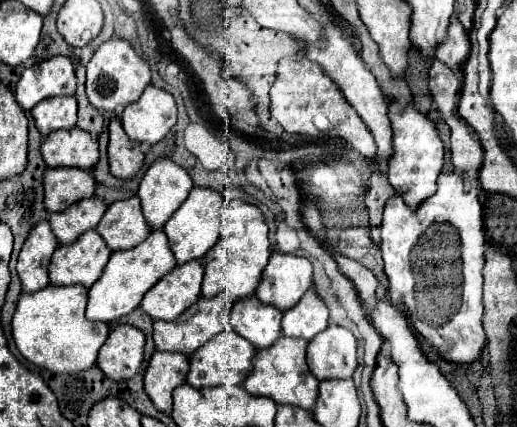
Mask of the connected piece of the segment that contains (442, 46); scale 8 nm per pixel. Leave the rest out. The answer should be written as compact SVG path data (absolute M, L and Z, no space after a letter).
M451 16L449 28L447 28L447 36L443 42L439 42L435 46L435 56L445 62L447 66L451 66L453 70L461 68L463 62L467 60L467 54L471 50L469 44L469 34L465 32L463 24L457 20L457 16Z

